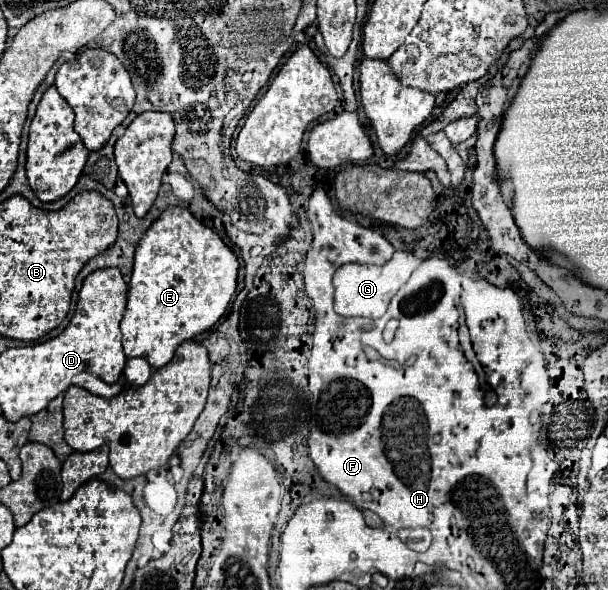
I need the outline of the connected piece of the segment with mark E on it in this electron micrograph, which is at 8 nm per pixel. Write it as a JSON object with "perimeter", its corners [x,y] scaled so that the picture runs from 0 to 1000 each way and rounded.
{"perimeter":[[[276,351],[230,405],[214,473],[201,554],[207,605],[234,605],[253,625],[270,622],[309,575],[345,558],[368,534],[391,469],[391,439],[355,392],[332,381],[303,351]]]}

